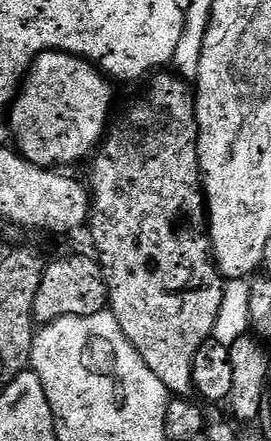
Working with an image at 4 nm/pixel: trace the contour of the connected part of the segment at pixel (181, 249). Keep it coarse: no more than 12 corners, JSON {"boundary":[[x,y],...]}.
{"boundary":[[153,73],[107,127],[90,227],[110,312],[191,387],[225,279],[194,90]]}

